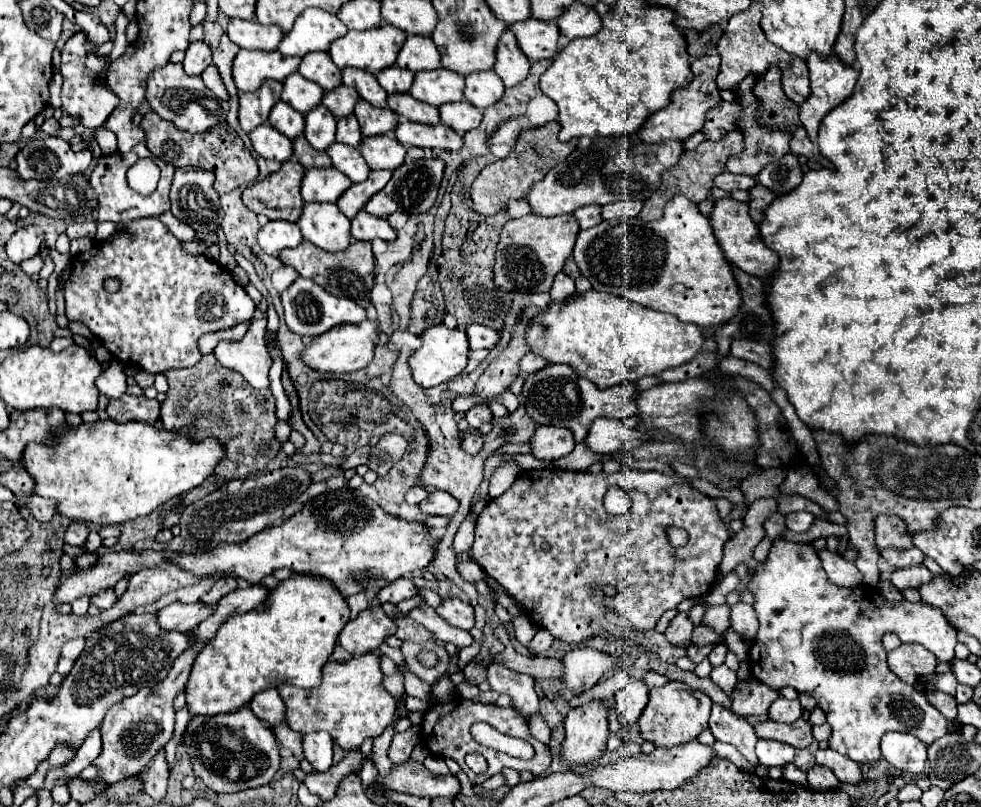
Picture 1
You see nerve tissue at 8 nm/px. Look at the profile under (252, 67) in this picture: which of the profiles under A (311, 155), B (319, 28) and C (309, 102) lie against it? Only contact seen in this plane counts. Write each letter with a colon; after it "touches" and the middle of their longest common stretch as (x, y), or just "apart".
A: apart
B: touches (288, 55)
C: touches (288, 75)

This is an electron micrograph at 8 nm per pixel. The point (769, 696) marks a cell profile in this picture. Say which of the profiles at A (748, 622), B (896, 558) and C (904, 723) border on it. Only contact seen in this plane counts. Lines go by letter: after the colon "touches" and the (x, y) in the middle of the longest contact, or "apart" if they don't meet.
A: apart
B: apart
C: touches (765, 683)

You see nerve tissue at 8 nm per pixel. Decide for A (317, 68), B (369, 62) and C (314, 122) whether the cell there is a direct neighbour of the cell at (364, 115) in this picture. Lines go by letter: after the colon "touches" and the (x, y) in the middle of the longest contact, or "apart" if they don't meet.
A: apart
B: apart
C: apart

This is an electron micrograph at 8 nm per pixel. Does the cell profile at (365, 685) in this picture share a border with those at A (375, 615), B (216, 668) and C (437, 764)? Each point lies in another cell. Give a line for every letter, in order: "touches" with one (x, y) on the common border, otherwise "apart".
A: touches (362, 654)
B: touches (306, 688)
C: apart

